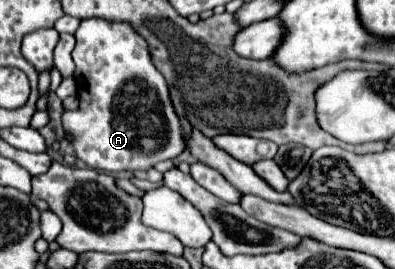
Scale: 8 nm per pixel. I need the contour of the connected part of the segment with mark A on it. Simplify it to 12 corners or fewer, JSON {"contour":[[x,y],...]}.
{"contour":[[86,18],[62,114],[76,158],[148,170],[184,150],[130,22]]}

